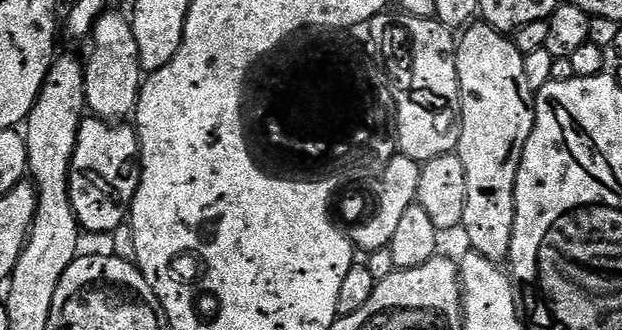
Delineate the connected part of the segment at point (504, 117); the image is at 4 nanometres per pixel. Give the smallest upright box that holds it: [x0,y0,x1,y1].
[456,22,536,262]

